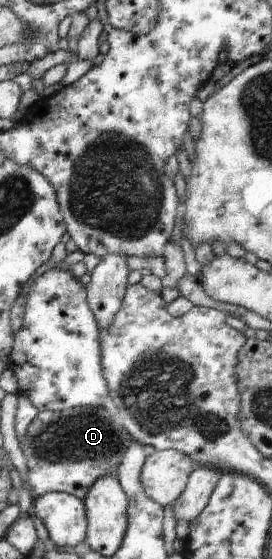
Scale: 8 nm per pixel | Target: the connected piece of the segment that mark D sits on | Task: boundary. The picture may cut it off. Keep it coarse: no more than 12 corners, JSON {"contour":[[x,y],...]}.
{"contour":[[108,407],[40,410],[20,444],[34,496],[117,478],[131,436]]}

